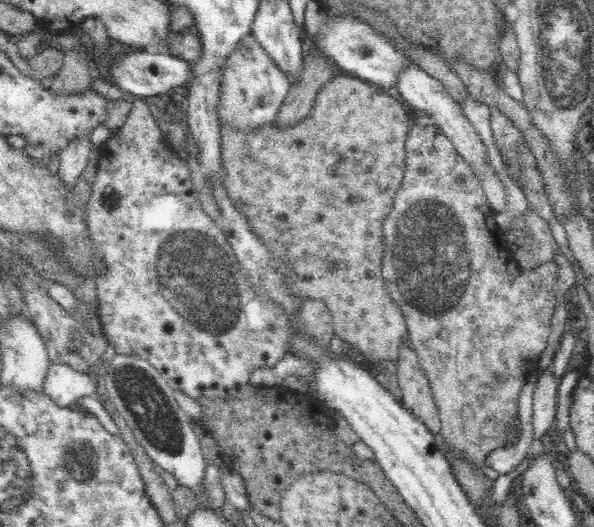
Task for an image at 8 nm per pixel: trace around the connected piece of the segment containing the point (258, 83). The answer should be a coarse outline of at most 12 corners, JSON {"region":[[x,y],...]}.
{"region":[[248,34],[222,69],[216,113],[271,124],[291,83]]}

